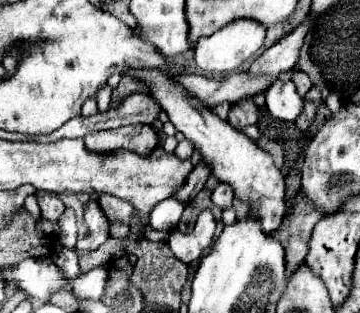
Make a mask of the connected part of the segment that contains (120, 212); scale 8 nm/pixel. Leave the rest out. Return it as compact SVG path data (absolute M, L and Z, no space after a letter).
M100 197L98 203L100 203L100 207L104 209L104 213L110 221L124 221L124 223L130 225L134 209L126 201L116 199L116 197Z

